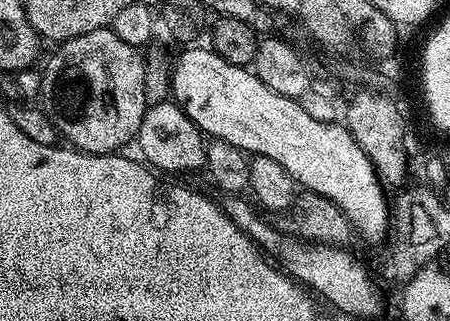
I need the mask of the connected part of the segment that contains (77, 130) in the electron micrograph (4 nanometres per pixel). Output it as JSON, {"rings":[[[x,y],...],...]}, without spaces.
{"rings":[[[111,27],[77,35],[56,49],[59,50],[47,61],[47,69],[42,70],[41,97],[47,100],[45,113],[55,124],[58,136],[84,153],[115,153],[130,146],[139,136],[142,117],[148,108],[145,95],[147,66],[145,57],[139,54],[142,52],[125,43],[125,39],[118,37]]]}

